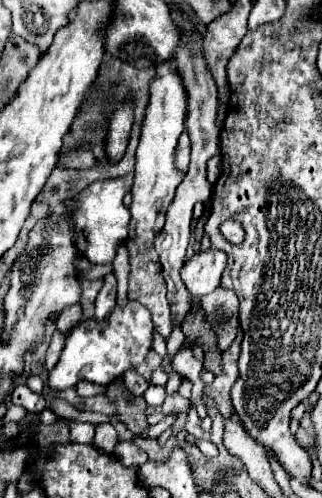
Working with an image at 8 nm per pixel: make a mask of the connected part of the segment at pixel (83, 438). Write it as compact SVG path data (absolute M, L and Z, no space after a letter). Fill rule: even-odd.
M71 422L69 428L71 428L71 440L73 442L93 444L93 436L95 436L97 424L91 424L91 422Z

